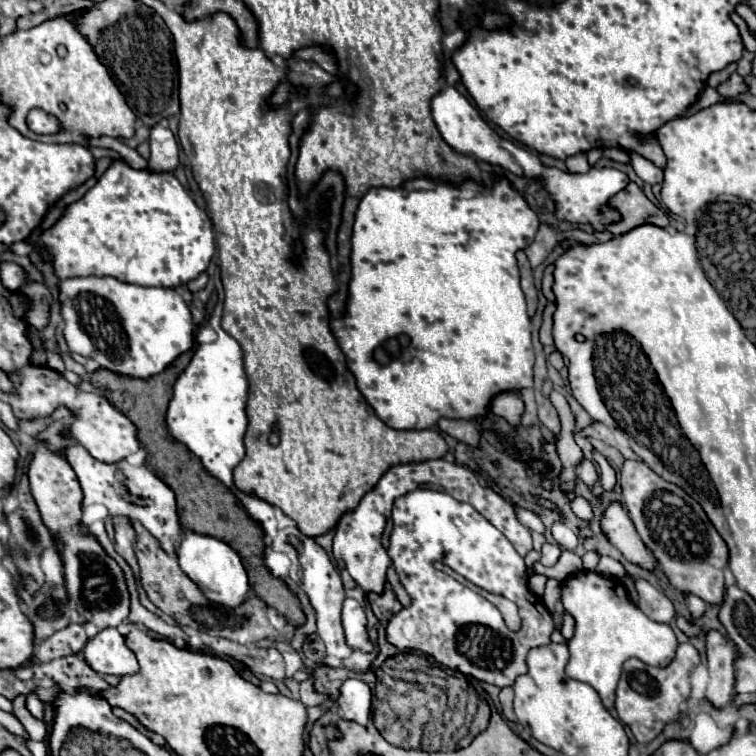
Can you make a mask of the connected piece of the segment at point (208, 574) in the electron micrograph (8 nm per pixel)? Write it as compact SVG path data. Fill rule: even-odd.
M185 531L185 537L177 549L177 557L179 557L179 565L185 571L185 575L199 585L199 589L207 595L209 601L227 605L227 607L237 607L247 597L247 591L249 591L247 571L239 555L231 547L227 547L227 543L215 537L209 537L209 535Z

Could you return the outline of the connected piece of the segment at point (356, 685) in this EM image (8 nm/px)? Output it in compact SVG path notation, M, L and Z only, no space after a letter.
M347 679L341 685L341 695L337 699L339 713L347 721L367 725L371 717L372 690L359 679Z

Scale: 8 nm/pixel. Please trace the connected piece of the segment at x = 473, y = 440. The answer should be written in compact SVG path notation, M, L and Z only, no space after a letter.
M439 419L439 429L447 435L451 435L457 441L467 443L469 447L475 447L479 443L481 435L481 421L463 421L463 419Z

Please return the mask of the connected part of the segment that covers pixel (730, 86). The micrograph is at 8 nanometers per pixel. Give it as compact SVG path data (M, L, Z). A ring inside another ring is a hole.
M733 73L731 79L723 85L717 87L717 91L723 95L723 97L737 97L741 93L749 93L749 87L745 83L745 77L741 77L739 73Z

